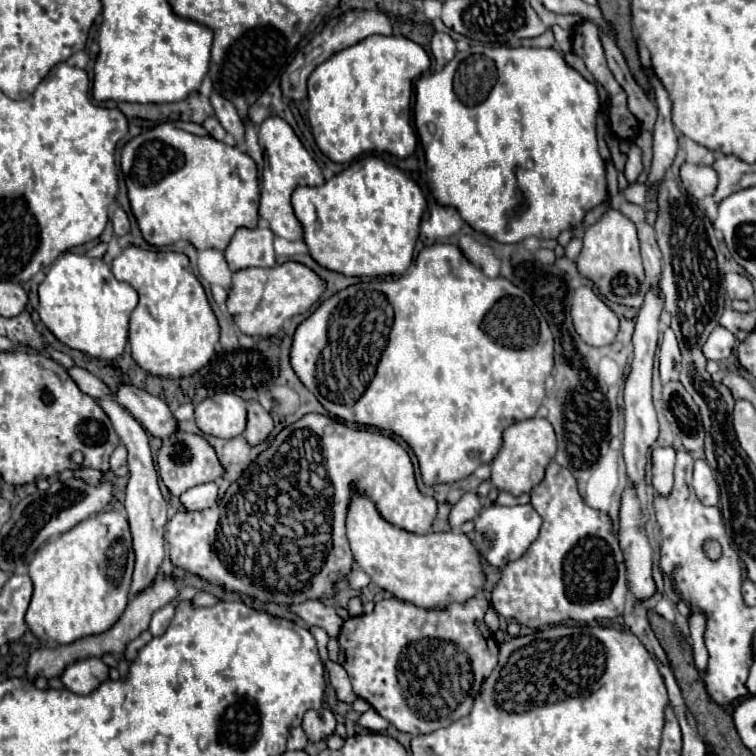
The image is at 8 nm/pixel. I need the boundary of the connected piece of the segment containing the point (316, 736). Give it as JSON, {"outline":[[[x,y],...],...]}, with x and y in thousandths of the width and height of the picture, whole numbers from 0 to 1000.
{"outline":[[[435,937],[409,939],[401,950],[401,966],[411,981],[422,981],[435,976],[443,968],[446,952]]]}

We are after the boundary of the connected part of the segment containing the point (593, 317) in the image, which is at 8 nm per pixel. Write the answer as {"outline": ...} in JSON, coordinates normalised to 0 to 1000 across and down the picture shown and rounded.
{"outline":[[[779,378],[761,384],[755,421],[763,442],[782,458],[803,458],[819,437],[813,413]]]}

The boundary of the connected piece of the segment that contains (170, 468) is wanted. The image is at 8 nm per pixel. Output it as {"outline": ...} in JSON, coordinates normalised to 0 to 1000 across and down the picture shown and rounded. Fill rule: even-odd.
{"outline":[[[234,566],[226,577],[216,579],[216,590],[208,598],[208,614],[210,614],[210,627],[226,656],[239,656],[255,643],[271,640],[271,638],[287,638],[295,632],[295,616],[290,614],[290,606],[284,603],[284,593],[274,587],[274,582],[263,574],[245,571]]]}

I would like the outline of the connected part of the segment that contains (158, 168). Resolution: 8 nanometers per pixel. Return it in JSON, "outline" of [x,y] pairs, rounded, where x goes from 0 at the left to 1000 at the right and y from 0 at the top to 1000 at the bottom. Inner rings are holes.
{"outline":[[[229,161],[210,164],[176,185],[160,201],[160,225],[171,251],[176,283],[184,294],[189,315],[202,325],[221,325],[247,315],[261,331],[298,331],[313,302],[340,302],[343,238],[337,212],[311,193],[300,193],[279,180],[258,180],[234,169]]]}

